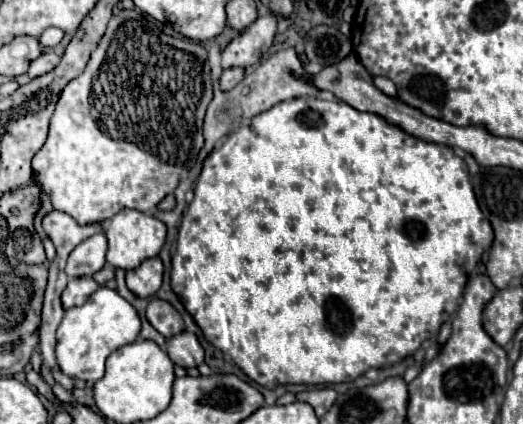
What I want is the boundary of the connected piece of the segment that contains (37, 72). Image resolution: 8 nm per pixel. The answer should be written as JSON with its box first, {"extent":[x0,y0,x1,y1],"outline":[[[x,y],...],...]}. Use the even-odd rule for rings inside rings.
{"extent":[28,51,60,79],"outline":[[[46,51],[42,53],[38,59],[34,59],[30,63],[30,69],[28,69],[28,75],[34,79],[34,77],[40,77],[40,75],[46,75],[50,73],[50,69],[54,69],[60,61],[60,55],[56,55],[54,51]]]}

